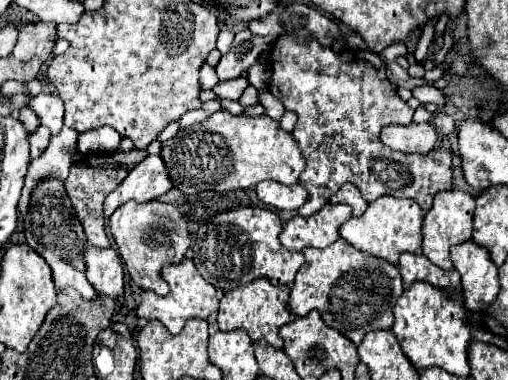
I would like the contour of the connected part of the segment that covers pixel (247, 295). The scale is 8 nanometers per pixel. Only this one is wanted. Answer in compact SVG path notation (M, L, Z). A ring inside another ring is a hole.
M259 277L247 285L235 287L221 297L221 307L217 315L217 323L221 331L245 329L253 341L267 341L275 349L283 347L283 339L279 337L279 327L297 319L297 315L289 309L289 293L287 285L271 285L267 277Z

